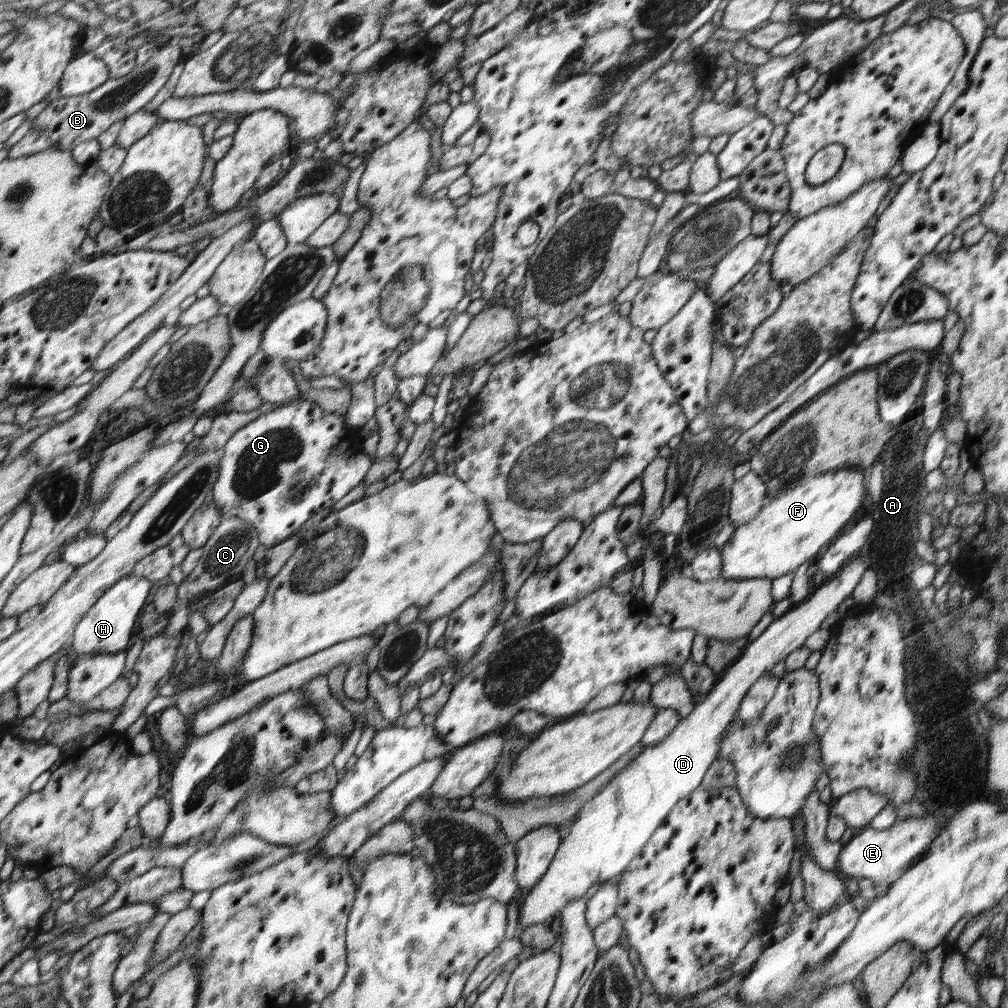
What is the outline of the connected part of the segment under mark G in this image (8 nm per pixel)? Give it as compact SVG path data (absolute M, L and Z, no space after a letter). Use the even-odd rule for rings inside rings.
M306 400L272 409L244 426L226 442L220 452L220 476L213 487L214 501L198 508L192 520L181 530L186 546L197 549L206 544L223 516L235 516L252 524L257 530L259 544L267 548L292 536L308 518L336 504L367 475L372 460L362 449L360 429L346 428L345 416L326 414L316 403Z

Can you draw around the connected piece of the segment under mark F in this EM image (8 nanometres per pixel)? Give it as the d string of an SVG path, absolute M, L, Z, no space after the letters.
M845 468L813 477L804 477L778 496L770 498L770 502L766 503L752 520L735 526L731 539L719 549L722 561L720 578L724 580L762 577L774 579L780 578L783 574L795 572L804 560L818 554L818 548L831 544L830 540L835 540L836 534L840 536L840 530L848 524L848 520L854 518L864 498L866 498L864 476L862 476L862 470L858 472L857 468Z

